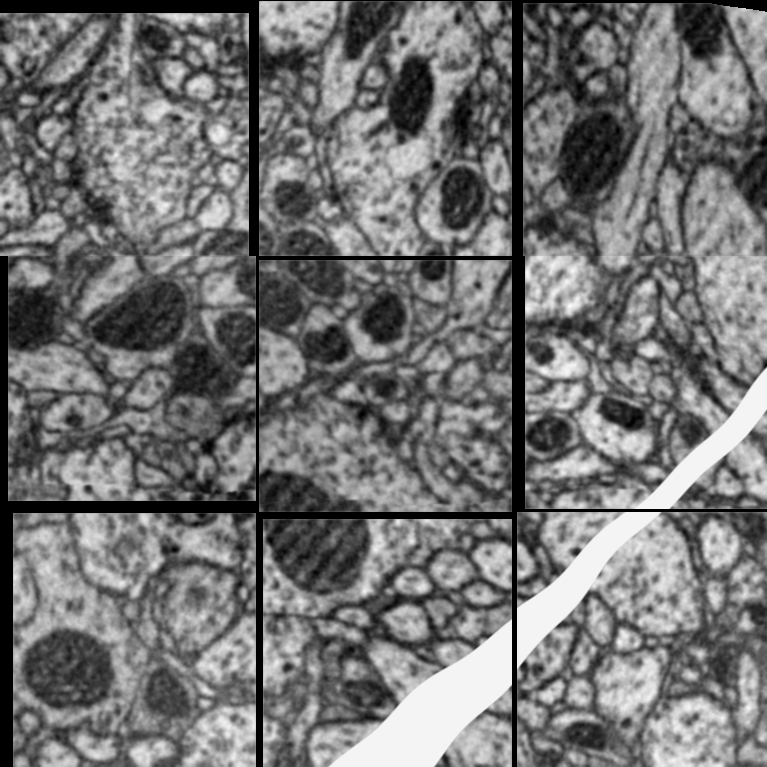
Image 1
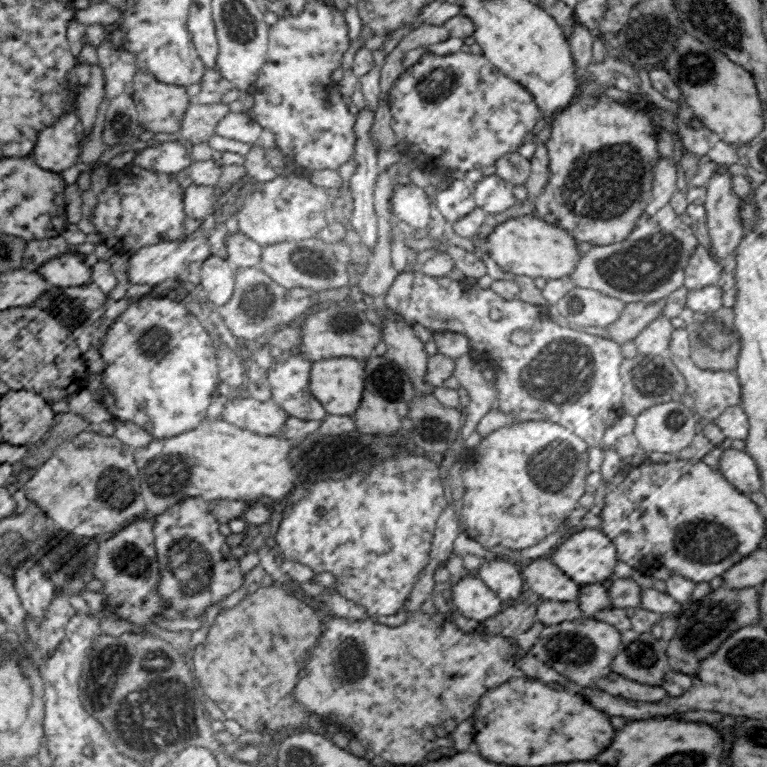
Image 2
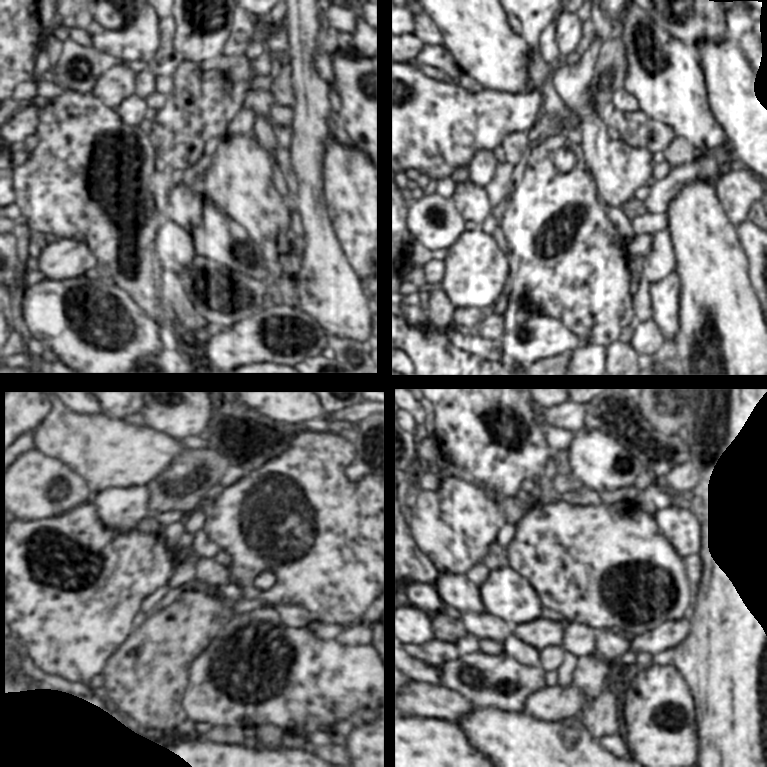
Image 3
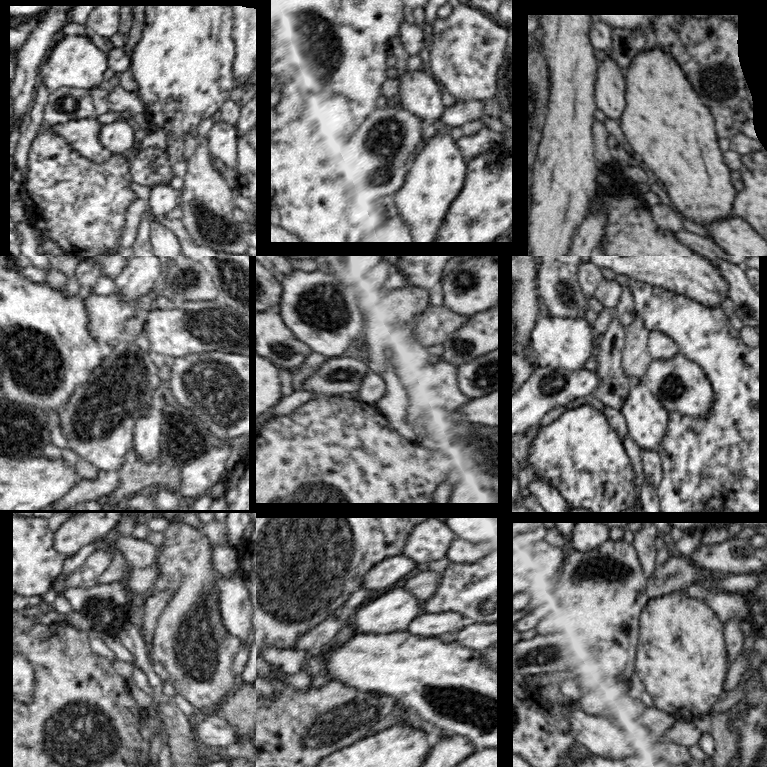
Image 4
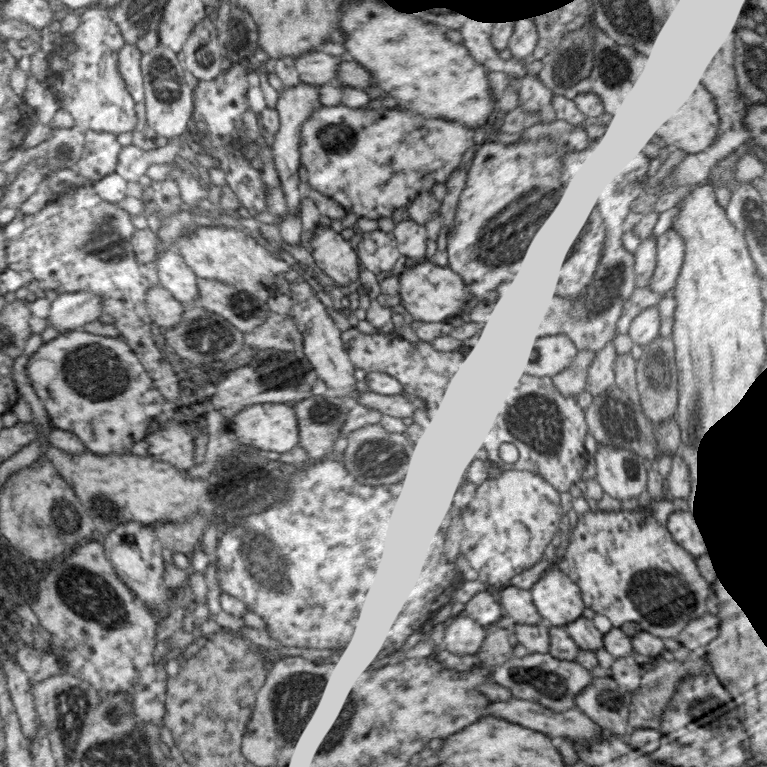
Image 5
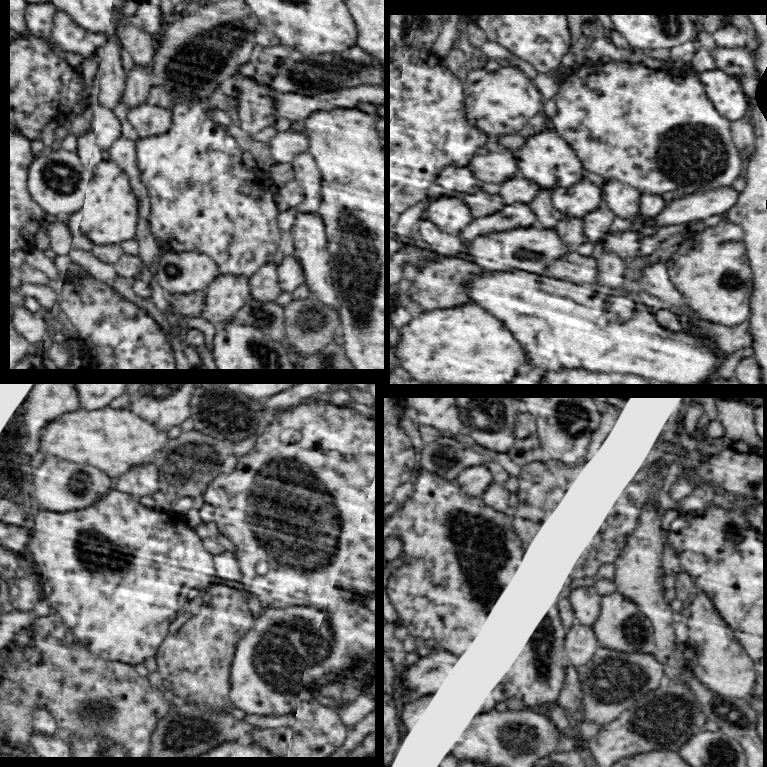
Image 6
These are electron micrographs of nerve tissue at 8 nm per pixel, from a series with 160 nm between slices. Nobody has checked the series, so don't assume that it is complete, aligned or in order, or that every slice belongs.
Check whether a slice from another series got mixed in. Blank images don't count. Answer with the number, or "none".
none

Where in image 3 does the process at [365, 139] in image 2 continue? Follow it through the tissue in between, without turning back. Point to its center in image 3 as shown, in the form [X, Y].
[370, 41]

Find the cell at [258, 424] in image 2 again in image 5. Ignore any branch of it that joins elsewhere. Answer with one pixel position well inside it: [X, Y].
[173, 444]

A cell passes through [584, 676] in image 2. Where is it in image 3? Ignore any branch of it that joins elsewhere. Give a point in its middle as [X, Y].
[503, 682]

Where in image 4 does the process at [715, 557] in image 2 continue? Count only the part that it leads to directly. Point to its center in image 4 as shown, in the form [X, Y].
[580, 453]

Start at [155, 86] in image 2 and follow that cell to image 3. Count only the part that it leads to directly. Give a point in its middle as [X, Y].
[116, 85]

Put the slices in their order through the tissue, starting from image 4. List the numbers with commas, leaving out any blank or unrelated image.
4, 1, 6, 3, 5, 2

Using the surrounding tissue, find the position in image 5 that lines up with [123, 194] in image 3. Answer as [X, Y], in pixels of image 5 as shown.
[110, 257]

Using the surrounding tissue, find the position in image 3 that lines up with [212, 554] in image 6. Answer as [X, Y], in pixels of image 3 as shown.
[187, 566]

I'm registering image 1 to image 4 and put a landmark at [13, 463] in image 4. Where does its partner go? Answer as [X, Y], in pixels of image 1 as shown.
[22, 349]

